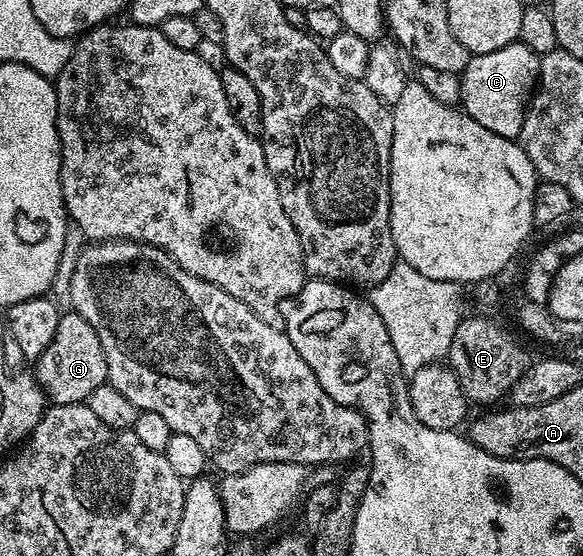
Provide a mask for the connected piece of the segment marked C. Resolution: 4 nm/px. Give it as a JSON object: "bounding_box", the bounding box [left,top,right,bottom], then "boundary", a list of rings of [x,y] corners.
{"bounding_box":[460,41,539,140],"boundary":[[[520,41],[496,52],[473,55],[460,75],[461,101],[464,103],[465,113],[475,118],[479,124],[484,124],[487,131],[497,132],[506,140],[517,139],[521,135],[522,120],[526,116],[528,103],[538,80],[539,61],[539,55]]]}

